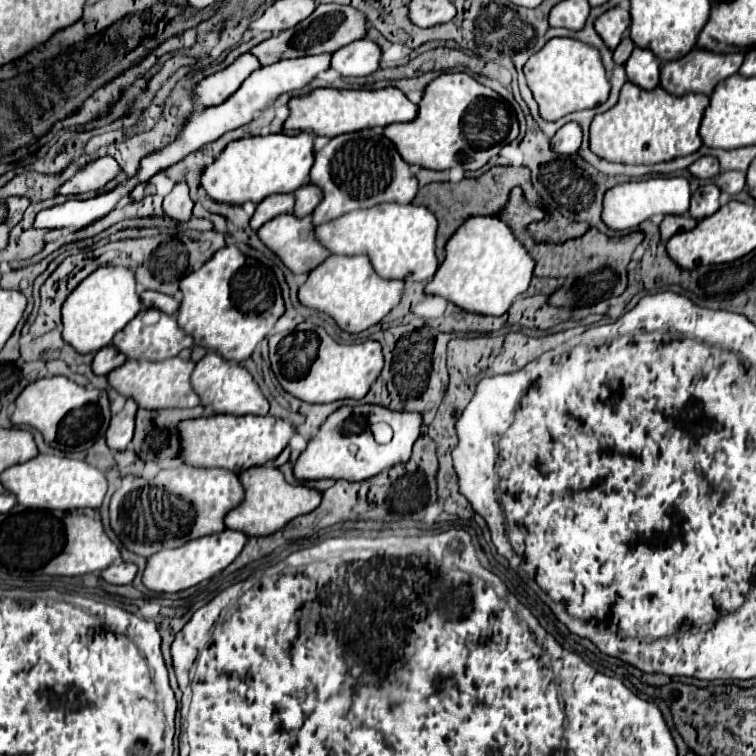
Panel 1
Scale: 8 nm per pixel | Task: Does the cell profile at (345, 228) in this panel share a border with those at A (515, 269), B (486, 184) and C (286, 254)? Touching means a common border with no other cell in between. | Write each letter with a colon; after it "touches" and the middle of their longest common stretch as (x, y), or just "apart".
A: touches (433, 274)
B: touches (436, 229)
C: touches (320, 242)

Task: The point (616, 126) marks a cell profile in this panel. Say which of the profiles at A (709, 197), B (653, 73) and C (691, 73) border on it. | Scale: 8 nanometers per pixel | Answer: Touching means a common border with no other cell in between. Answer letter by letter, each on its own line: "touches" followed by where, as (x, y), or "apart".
A: apart
B: touches (641, 87)
C: touches (683, 94)

